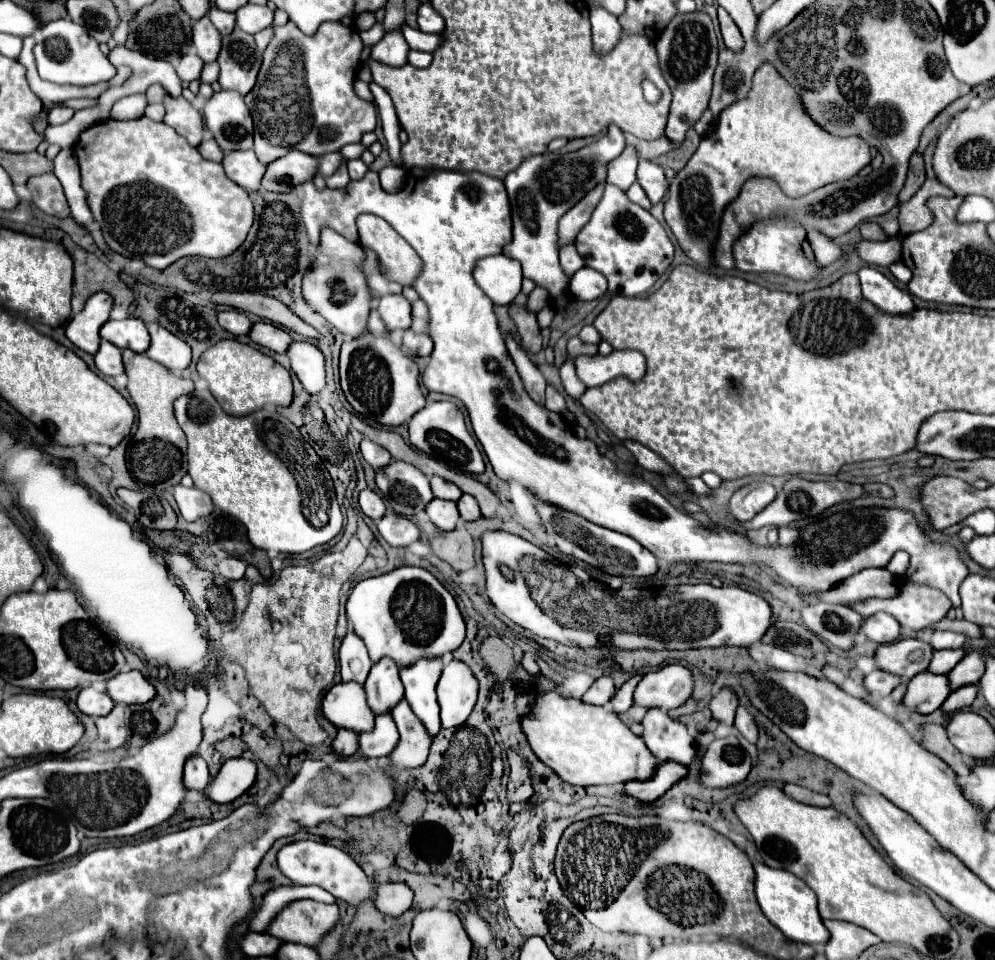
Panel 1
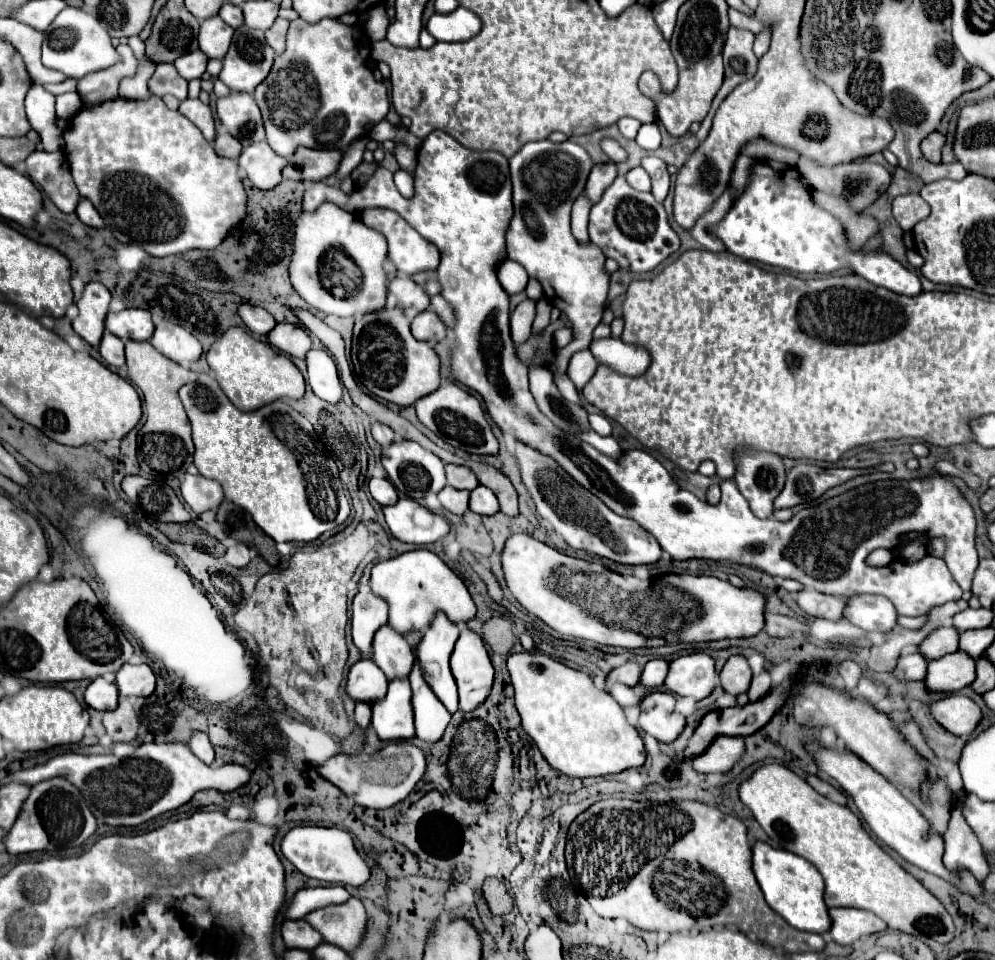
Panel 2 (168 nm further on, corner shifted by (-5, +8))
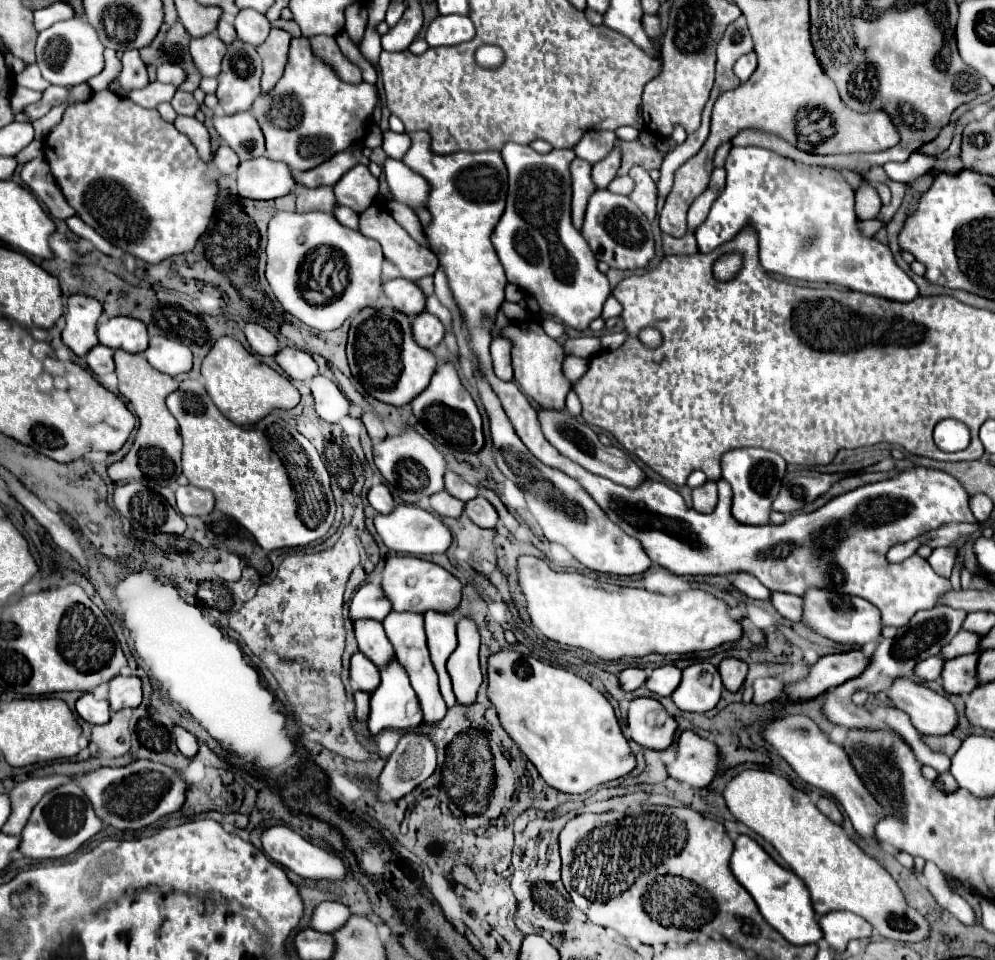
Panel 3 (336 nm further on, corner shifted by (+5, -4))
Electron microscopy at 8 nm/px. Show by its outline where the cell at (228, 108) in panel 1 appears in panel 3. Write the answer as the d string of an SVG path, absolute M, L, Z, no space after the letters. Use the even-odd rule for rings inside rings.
M250 112L230 116L214 116L214 128L222 140L238 154L240 160L258 158L264 154L264 136Z

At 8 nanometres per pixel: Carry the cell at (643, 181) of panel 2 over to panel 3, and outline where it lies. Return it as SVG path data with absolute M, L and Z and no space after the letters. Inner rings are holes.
M616 176L616 178L610 182L610 186L608 186L610 192L614 192L614 194L624 194L624 196L630 196L632 188L634 188L634 180L632 180L630 176Z

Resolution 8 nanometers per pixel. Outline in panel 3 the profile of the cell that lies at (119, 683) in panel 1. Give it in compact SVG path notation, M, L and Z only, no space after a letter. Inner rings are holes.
M116 676L110 680L110 708L136 708L142 702L142 682L138 676Z

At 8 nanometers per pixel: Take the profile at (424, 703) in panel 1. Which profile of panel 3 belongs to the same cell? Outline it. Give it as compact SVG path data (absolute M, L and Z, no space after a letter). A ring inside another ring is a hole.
M426 612L424 614L424 630L428 638L428 650L432 664L438 674L438 686L440 694L444 696L444 702L448 708L456 704L450 676L446 672L446 660L456 648L456 622L454 614L440 614L440 612Z

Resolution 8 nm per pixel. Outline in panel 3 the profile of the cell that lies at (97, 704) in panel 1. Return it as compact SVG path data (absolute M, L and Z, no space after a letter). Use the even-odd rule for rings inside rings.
M86 692L82 698L78 698L76 712L90 724L106 724L110 720L108 700L98 700L92 692Z

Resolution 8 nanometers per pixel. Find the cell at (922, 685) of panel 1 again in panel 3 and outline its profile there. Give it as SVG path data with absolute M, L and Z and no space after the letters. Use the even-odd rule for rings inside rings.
M966 654L948 660L940 676L942 688L948 694L970 694L978 686L976 662L978 662L978 654Z

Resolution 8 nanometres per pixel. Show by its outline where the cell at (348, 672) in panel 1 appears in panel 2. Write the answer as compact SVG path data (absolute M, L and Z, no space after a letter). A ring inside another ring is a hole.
M362 586L352 602L352 638L362 656L370 658L374 632L388 622L388 602Z

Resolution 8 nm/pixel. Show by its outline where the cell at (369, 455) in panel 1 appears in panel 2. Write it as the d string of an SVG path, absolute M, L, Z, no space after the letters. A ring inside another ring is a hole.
M374 422L372 424L372 436L374 440L380 444L380 446L386 446L386 444L392 444L394 442L394 430L382 422Z

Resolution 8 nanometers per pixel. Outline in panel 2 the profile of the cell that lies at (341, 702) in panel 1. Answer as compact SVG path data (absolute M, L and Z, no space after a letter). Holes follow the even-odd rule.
M372 658L358 660L348 672L346 692L352 700L380 700L386 694L386 686L388 678L382 674Z

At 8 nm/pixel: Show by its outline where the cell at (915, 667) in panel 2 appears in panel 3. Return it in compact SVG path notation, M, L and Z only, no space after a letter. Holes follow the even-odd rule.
M930 656L928 660L922 660L920 664L916 664L914 668L914 674L928 682L928 680L938 680L940 678L940 672L942 672L942 666L944 666L944 660L940 656Z

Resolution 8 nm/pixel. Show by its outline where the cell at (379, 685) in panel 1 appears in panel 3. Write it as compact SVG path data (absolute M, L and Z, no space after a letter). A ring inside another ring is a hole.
M358 620L356 622L356 640L358 640L358 648L360 652L364 652L364 656L372 658L372 664L376 664L378 668L386 668L388 662L392 662L394 648L382 628L380 622L376 620Z

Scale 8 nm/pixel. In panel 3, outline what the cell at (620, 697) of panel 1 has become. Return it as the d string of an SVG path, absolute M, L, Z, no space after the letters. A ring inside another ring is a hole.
M666 664L666 666L654 668L648 674L648 680L644 686L658 696L670 696L678 684L680 684L680 670L672 664Z

